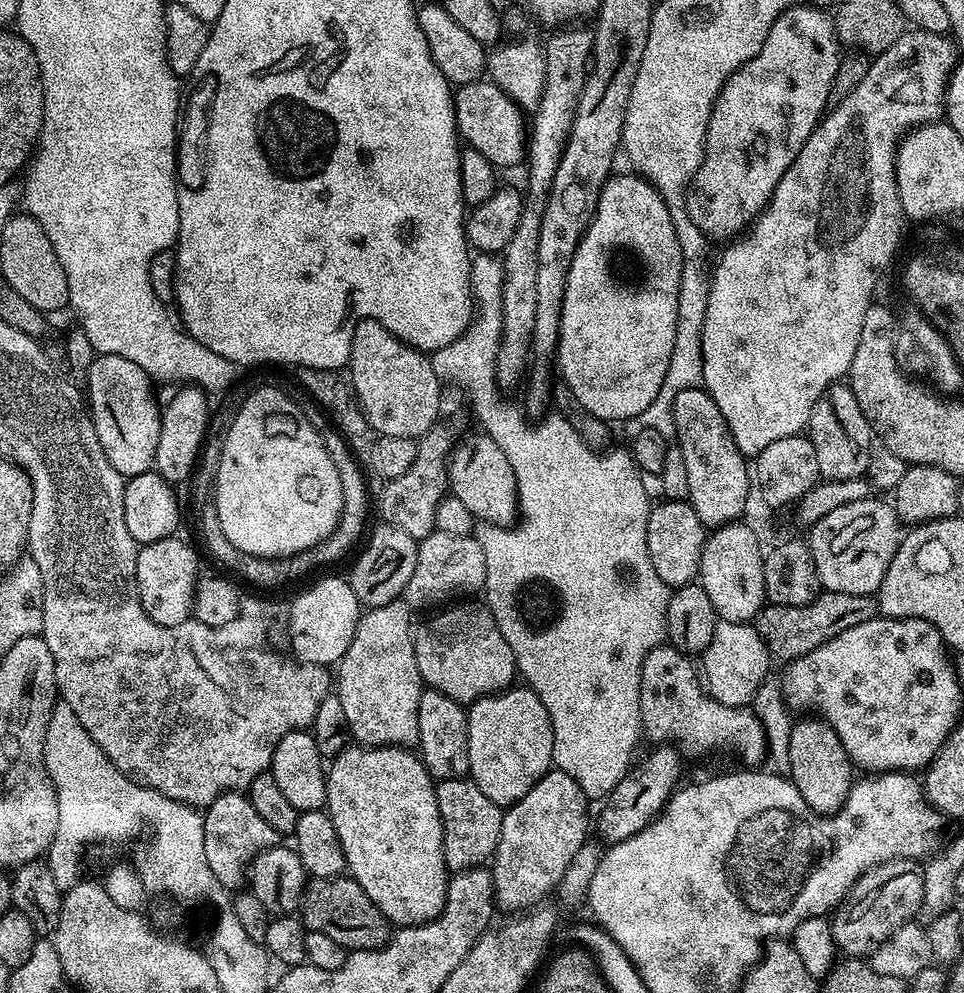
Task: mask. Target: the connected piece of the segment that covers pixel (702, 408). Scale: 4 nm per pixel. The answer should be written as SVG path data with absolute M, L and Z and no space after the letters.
M700 386L682 390L672 399L672 417L676 427L674 440L686 462L688 503L709 529L739 521L748 504L750 468L744 465L745 457L736 449L714 398Z

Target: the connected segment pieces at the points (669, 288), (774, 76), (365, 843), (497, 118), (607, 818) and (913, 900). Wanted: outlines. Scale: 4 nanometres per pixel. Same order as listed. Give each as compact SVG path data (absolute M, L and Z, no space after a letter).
M616 174L604 181L596 212L572 255L560 307L559 375L574 392L577 402L591 415L607 422L626 422L642 414L658 398L666 366L670 366L670 354L674 354L678 286L684 261L676 227L663 198L643 176L631 175Z
M793 3L792 7L787 8L780 15L774 24L770 26L770 34L766 34L766 42L762 42L762 50L759 54L754 58L750 58L750 62L743 64L724 83L718 98L714 102L710 122L708 123L706 142L704 143L704 161L700 163L700 168L696 171L696 177L692 180L688 189L688 213L690 218L694 222L694 226L698 226L704 232L704 235L713 241L720 240L719 242L724 242L729 238L739 237L751 225L752 221L763 212L770 202L770 198L774 194L782 174L786 174L786 170L792 165L794 158L798 158L802 146L808 141L810 134L820 123L826 109L829 107L828 95L830 94L830 86L834 82L835 74L839 70L842 48L836 39L837 27L833 17L825 9L815 7L811 3L808 4Z
M349 746L331 761L326 775L326 811L334 822L347 875L366 890L366 898L370 898L393 925L424 924L427 920L435 920L446 902L450 873L444 866L442 818L438 814L436 784L419 755L404 746Z
M487 79L461 84L454 92L456 131L465 145L478 150L497 169L512 168L526 156L526 120L505 92Z
M656 746L653 749L641 764L639 761L629 768L628 775L620 779L618 786L614 786L612 793L603 801L604 809L600 812L601 841L608 840L609 845L614 845L620 840L630 838L636 832L641 832L660 815L672 793L677 791L681 783L679 782L681 753L672 746Z
M919 871L900 872L892 876L864 905L840 906L831 913L832 937L837 949L848 958L864 958L876 951L889 934L909 923L923 901L923 878Z

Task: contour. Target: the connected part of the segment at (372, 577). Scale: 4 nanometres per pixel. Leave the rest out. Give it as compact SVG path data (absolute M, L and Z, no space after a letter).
M381 523L367 537L363 545L364 553L356 560L352 568L350 583L354 594L365 609L386 606L399 601L404 595L404 587L410 582L410 574L414 574L414 562L418 562L418 540L410 534L403 533L392 525Z

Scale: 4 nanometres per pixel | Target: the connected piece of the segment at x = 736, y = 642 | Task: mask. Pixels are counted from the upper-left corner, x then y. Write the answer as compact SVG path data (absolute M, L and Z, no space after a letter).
M719 619L710 646L702 654L702 672L707 691L713 700L731 708L745 707L765 679L770 657L753 625Z

